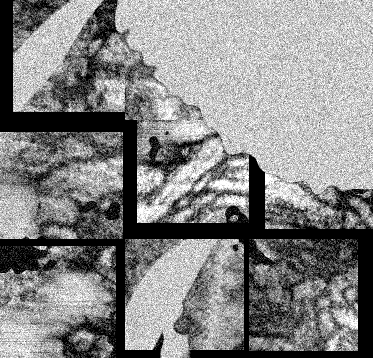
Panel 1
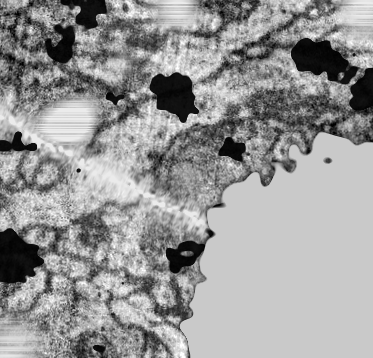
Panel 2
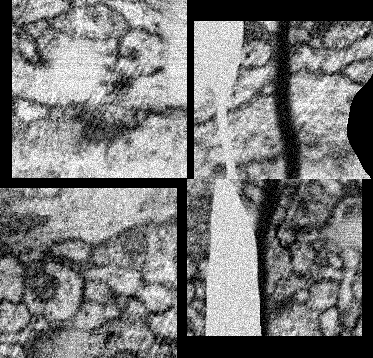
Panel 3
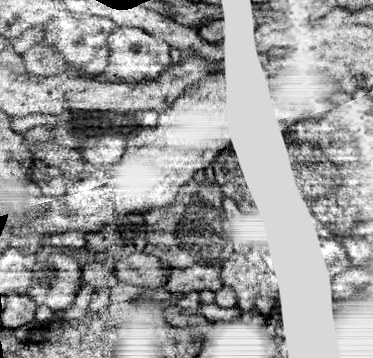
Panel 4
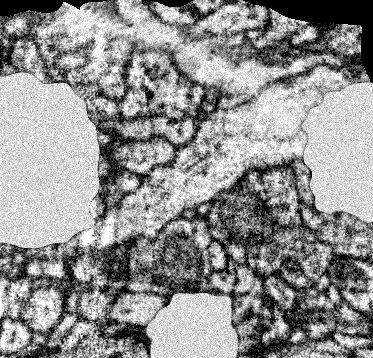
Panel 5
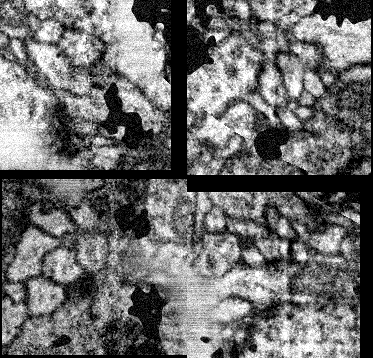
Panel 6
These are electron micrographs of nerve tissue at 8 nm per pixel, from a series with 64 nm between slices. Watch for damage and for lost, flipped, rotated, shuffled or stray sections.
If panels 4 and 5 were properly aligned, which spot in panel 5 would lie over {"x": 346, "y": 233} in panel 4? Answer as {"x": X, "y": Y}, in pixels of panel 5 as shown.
{"x": 281, "y": 288}

